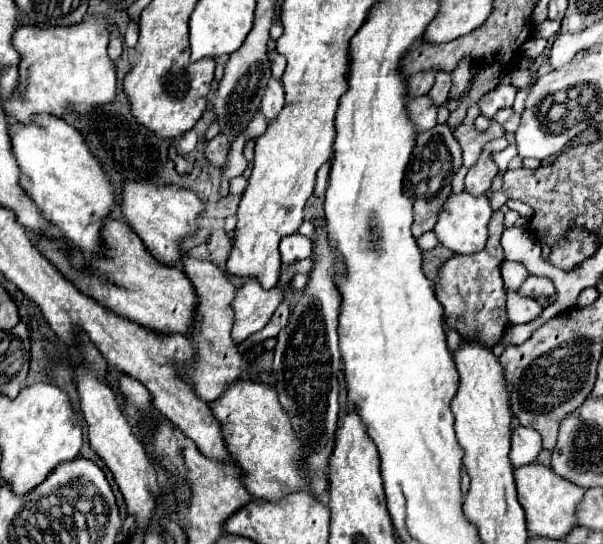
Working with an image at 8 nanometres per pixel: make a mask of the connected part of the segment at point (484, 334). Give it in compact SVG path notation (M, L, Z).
M494 211L488 223L488 243L486 249L474 255L454 255L438 269L438 281L434 285L438 301L444 307L444 317L450 329L458 331L462 337L480 337L490 349L500 341L508 329L506 317L506 289L500 275L500 265L504 261L504 251L500 237L504 231L504 213Z

